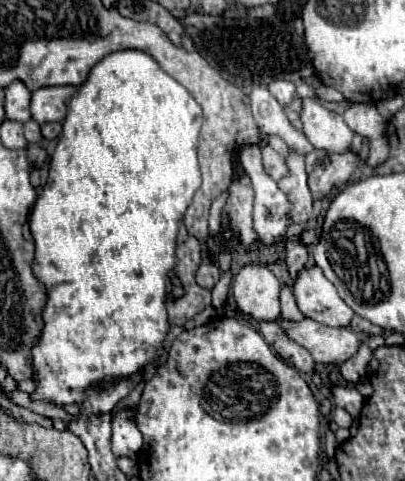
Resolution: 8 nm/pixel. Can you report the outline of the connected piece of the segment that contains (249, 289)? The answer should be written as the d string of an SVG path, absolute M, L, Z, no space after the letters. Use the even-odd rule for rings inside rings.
M259 263L245 265L233 281L233 297L237 307L257 321L275 321L281 315L279 291L279 279L269 267Z

